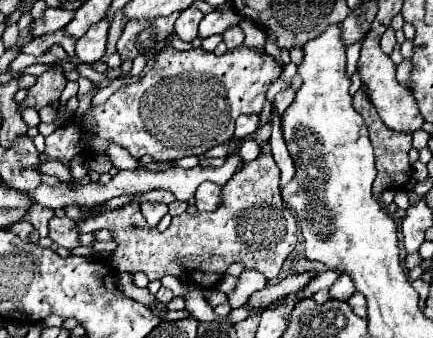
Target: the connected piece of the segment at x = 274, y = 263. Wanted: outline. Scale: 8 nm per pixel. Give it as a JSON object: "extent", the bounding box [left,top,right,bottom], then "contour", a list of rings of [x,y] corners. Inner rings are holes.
{"extent":[78,145,296,289],"contour":[[[262,145],[258,159],[244,163],[244,167],[224,185],[224,201],[212,213],[182,213],[172,219],[172,225],[160,233],[150,227],[138,203],[130,203],[122,209],[90,217],[78,223],[81,234],[108,229],[112,231],[118,249],[112,253],[112,265],[116,271],[146,273],[150,281],[174,275],[212,289],[224,277],[228,265],[242,263],[244,269],[260,271],[268,281],[276,279],[284,261],[296,247],[296,219],[288,215],[288,209],[280,197],[280,169],[270,155],[270,145]]]}

